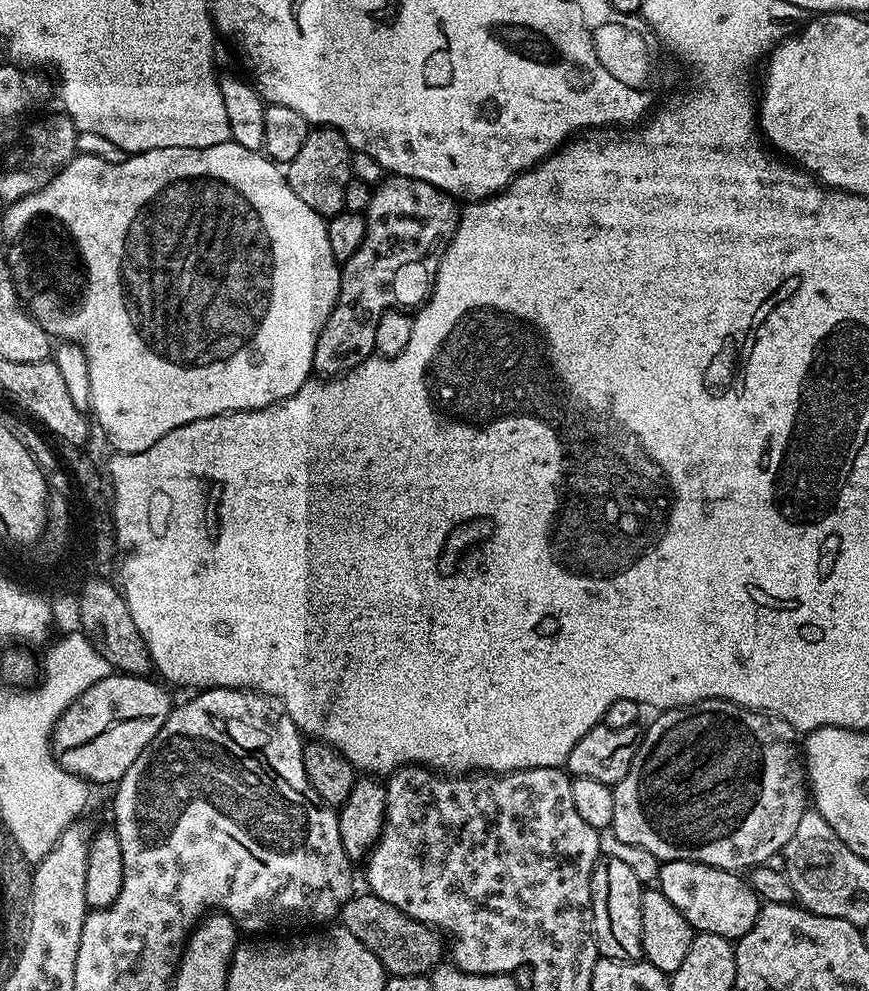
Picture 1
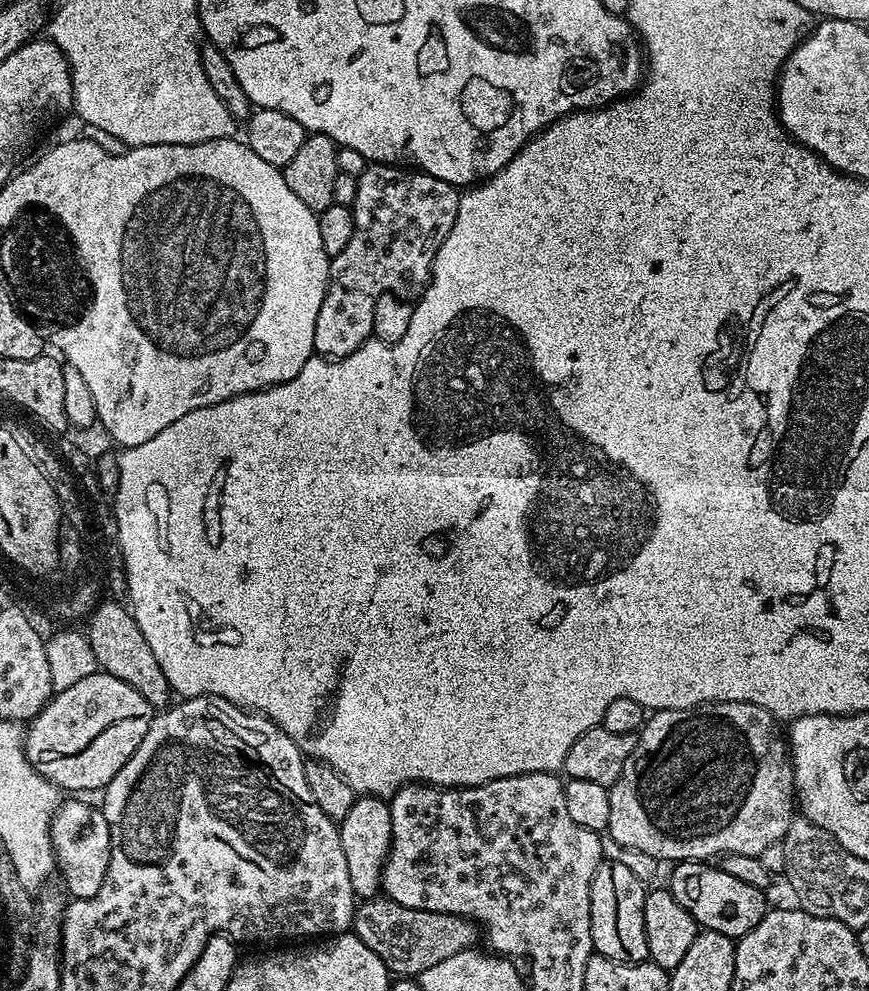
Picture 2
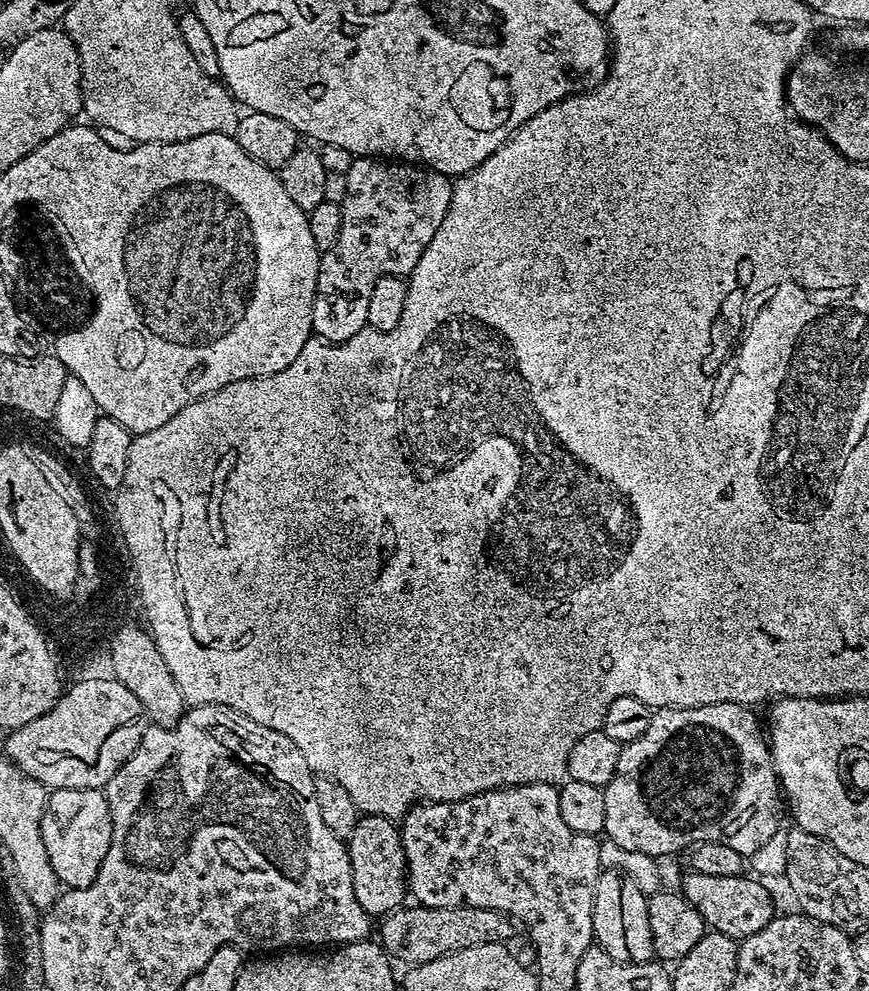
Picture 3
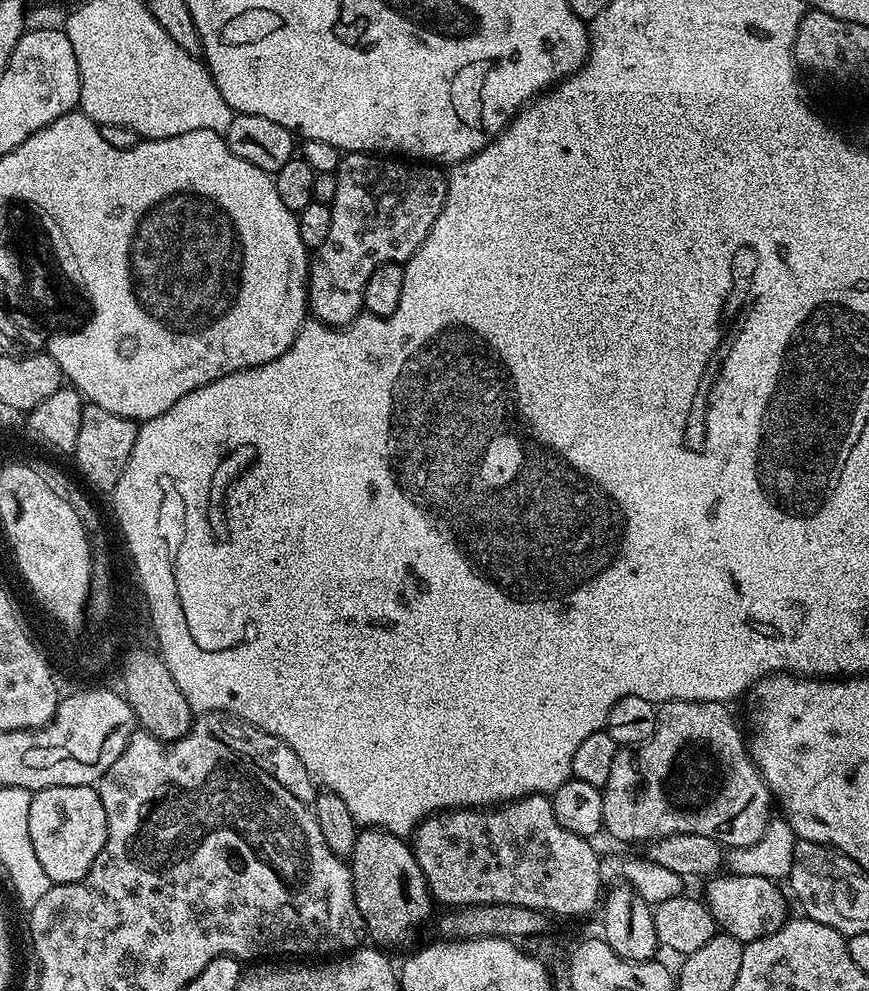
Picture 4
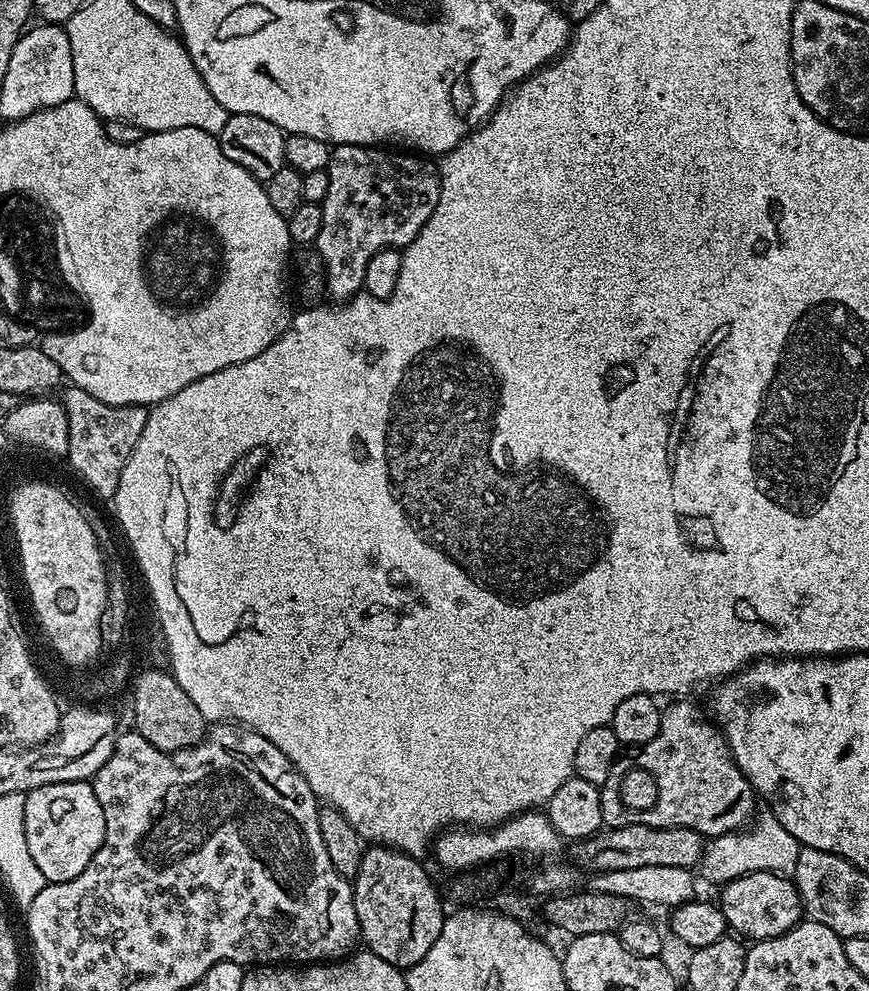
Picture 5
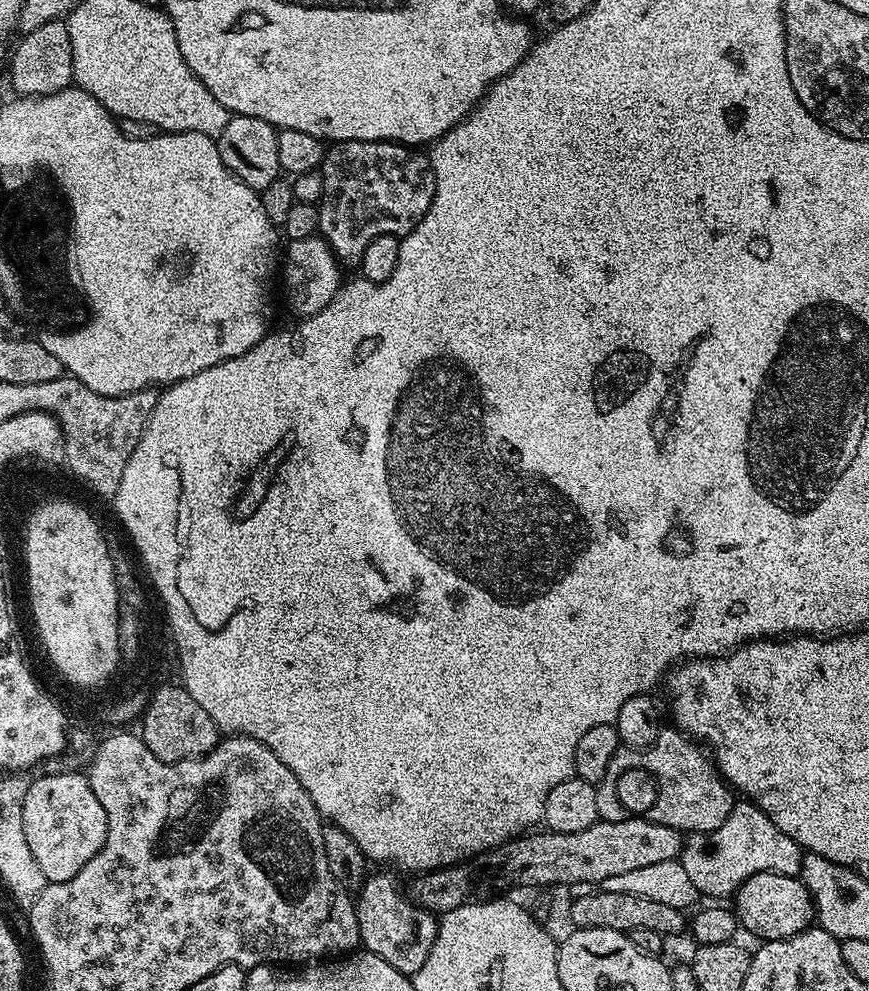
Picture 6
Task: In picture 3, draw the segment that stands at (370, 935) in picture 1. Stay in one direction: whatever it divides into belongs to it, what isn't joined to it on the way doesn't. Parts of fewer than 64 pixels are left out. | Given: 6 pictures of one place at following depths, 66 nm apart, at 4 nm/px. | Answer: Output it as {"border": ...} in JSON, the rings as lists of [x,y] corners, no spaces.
{"border":[[[459,904],[453,908],[425,908],[401,906],[379,921],[379,943],[393,961],[415,966],[434,962],[446,954],[466,950],[470,946],[504,944],[518,929],[517,921],[498,910],[486,910],[478,906]]]}

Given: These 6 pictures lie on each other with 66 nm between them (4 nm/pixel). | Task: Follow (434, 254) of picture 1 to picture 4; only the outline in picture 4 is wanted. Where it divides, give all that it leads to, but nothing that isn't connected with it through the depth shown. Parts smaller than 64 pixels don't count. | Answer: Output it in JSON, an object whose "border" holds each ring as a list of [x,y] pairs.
{"border":[[[370,152],[343,153],[335,174],[338,190],[334,190],[330,205],[330,231],[308,265],[308,306],[320,323],[342,328],[361,315],[370,274],[383,264],[404,264],[422,246],[426,234],[430,234],[430,226],[434,226],[434,218],[442,214],[448,181],[445,173],[431,163],[409,162]]]}

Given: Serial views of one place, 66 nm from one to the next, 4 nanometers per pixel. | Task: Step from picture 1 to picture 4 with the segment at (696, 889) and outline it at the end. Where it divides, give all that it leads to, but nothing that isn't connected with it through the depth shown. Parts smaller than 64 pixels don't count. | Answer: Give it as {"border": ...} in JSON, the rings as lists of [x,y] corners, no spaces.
{"border":[[[717,874],[713,877],[711,877],[711,879],[709,879],[707,881],[707,883],[705,883],[705,884],[708,884],[708,885],[706,885],[704,888],[704,893],[702,893],[702,899],[704,901],[705,906],[707,906],[708,909],[710,910],[710,914],[714,918],[714,922],[716,923],[717,929],[719,929],[719,931],[721,933],[723,933],[723,935],[725,935],[725,936],[733,936],[733,938],[735,940],[739,940],[740,943],[743,945],[749,944],[750,942],[754,942],[755,940],[757,940],[758,938],[762,938],[763,936],[769,936],[770,934],[774,934],[774,930],[778,930],[779,928],[781,928],[781,926],[784,924],[785,920],[789,919],[789,916],[790,916],[790,912],[788,912],[789,897],[786,895],[786,892],[785,892],[786,897],[784,897],[783,890],[779,888],[779,886],[781,886],[781,885],[779,883],[777,883],[777,881],[775,879],[772,879],[770,877],[740,876],[740,875],[733,875],[733,874]]]}

